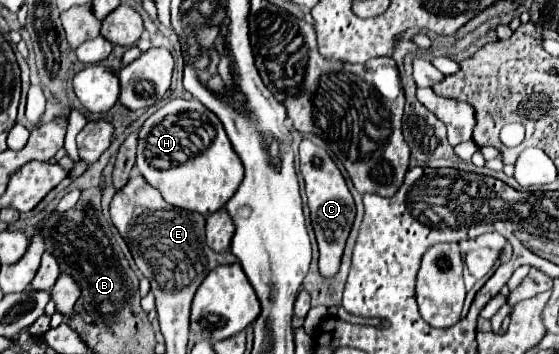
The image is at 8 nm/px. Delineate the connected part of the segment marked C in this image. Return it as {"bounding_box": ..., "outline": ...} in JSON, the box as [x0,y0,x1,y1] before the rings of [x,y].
{"bounding_box":[299,140,355,278],"outline":[[[303,140],[299,146],[299,166],[305,178],[307,204],[311,210],[311,222],[313,222],[315,238],[319,244],[319,274],[323,278],[333,278],[339,272],[343,248],[355,220],[355,202],[341,170],[323,148],[315,146],[309,140]]]}

